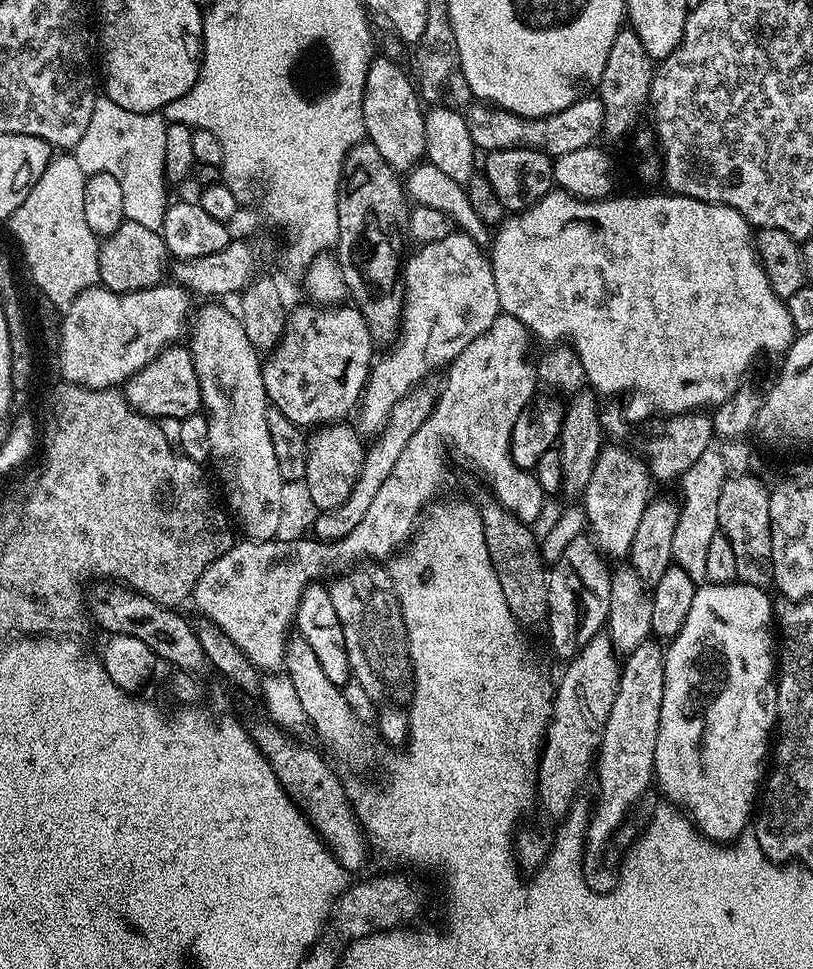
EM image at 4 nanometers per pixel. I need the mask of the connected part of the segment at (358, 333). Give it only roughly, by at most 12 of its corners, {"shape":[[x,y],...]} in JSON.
{"shape":[[354,306],[287,313],[265,394],[301,430],[359,405],[374,341]]}

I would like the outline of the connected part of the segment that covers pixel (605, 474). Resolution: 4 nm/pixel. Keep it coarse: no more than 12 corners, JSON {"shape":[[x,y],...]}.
{"shape":[[647,463],[594,466],[582,497],[601,557],[629,559],[654,496]]}

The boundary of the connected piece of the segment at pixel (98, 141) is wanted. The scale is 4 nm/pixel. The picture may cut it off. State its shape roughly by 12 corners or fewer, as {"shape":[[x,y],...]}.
{"shape":[[97,98],[74,155],[122,185],[124,219],[160,231],[170,203],[160,112]]}

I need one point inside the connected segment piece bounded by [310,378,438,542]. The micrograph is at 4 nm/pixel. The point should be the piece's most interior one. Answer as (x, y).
(380, 455)

